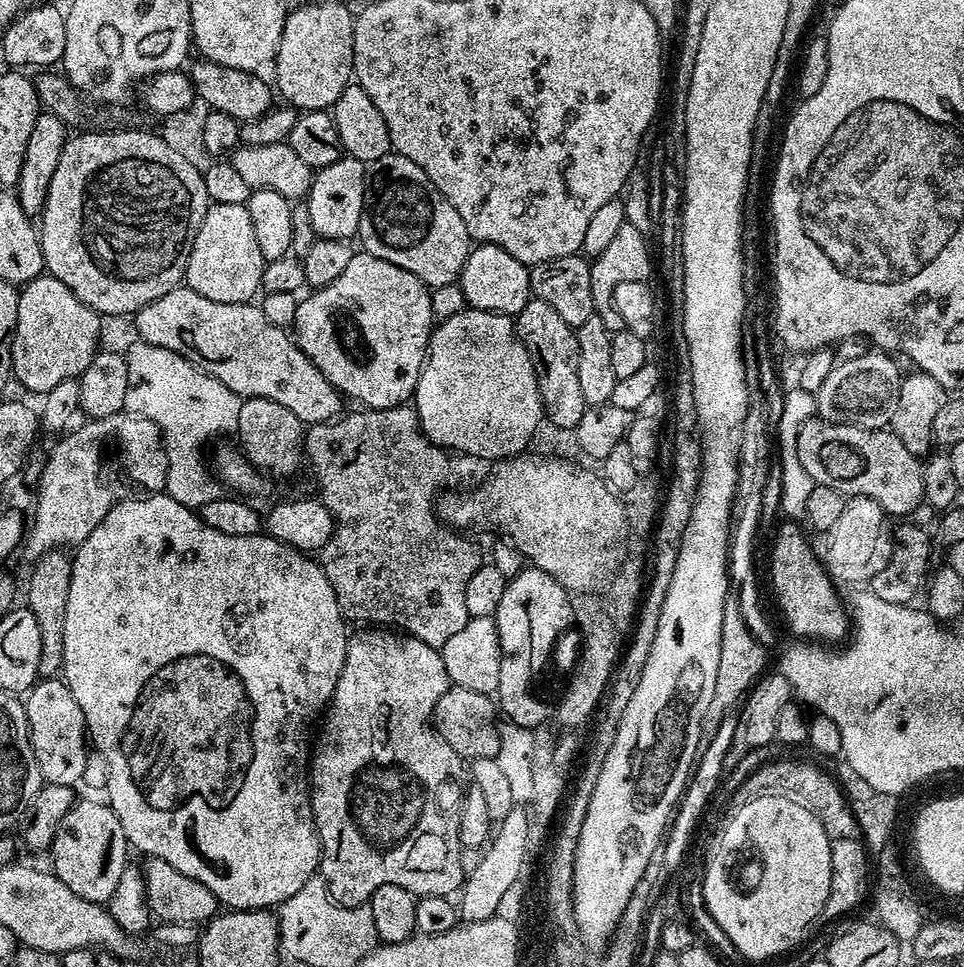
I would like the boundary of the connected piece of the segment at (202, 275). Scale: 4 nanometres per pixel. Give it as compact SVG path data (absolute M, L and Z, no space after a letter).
M209 203L188 255L184 280L187 287L202 294L202 298L210 298L210 302L246 304L255 301L256 292L261 291L265 263L247 204Z

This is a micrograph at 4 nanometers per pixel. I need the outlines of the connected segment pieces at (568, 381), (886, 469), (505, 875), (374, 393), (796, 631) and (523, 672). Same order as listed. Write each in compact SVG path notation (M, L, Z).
M535 298L528 300L526 306L514 317L516 337L522 342L526 354L532 363L532 369L538 382L542 406L547 423L556 428L574 430L582 422L586 407L582 398L582 389L578 383L578 338L576 329L571 328L546 302Z
M813 418L805 421L797 436L797 454L802 462L803 470L812 480L813 484L830 486L834 490L843 492L845 497L869 496L876 499L884 508L889 517L908 518L916 507L924 504L924 491L922 490L922 464L891 430L879 428L859 428L853 424L836 424L833 420Z
M517 806L495 825L490 843L483 849L482 862L473 873L466 876L458 893L458 916L461 921L489 920L496 915L498 902L505 891L521 879L520 871L524 868L524 859L530 852L527 840L528 815L523 807Z
M361 251L359 254L352 255L346 270L342 270L342 274L338 274L338 278L334 278L332 284L309 291L307 294L309 296L300 300L300 305L296 310L294 339L306 354L306 358L310 358L310 362L314 362L314 366L318 370L322 370L322 374L334 385L341 397L348 399L349 396L350 399L357 400L360 403L357 405L363 406L365 409L399 408L407 405L413 399L416 391L416 383L424 365L424 357L428 354L428 340L432 337L434 327L434 321L430 314L430 289L428 285L422 283L418 278L414 278L414 274L410 274L410 270L402 270L402 266L394 266L394 262L386 262L382 258L374 258L368 252Z
M784 522L776 541L772 544L772 561L768 564L768 572L772 575L772 592L776 595L776 604L793 632L793 637L803 638L808 642L840 642L850 632L850 612L840 601L836 593L837 585L824 567L824 561L808 545L799 523Z
M526 566L505 583L502 602L498 602L495 617L500 639L500 669L498 670L498 708L509 721L522 727L536 728L547 725L550 720L550 706L536 697L532 687L540 671L552 656L556 639L574 624L572 596L550 574L540 568Z

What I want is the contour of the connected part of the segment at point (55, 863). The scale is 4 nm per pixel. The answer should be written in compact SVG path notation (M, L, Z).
M80 798L57 826L50 847L50 868L58 879L66 882L70 890L74 890L74 894L78 894L78 898L107 905L114 894L114 886L118 886L118 878L122 878L122 870L129 867L128 852L130 853L128 839L112 805Z

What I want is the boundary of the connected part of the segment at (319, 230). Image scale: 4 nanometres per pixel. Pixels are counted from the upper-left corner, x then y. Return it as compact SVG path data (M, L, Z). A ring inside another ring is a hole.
M347 154L341 155L339 160L332 160L313 175L306 203L310 226L316 231L317 237L351 241L359 233L366 190L365 175L366 165Z

